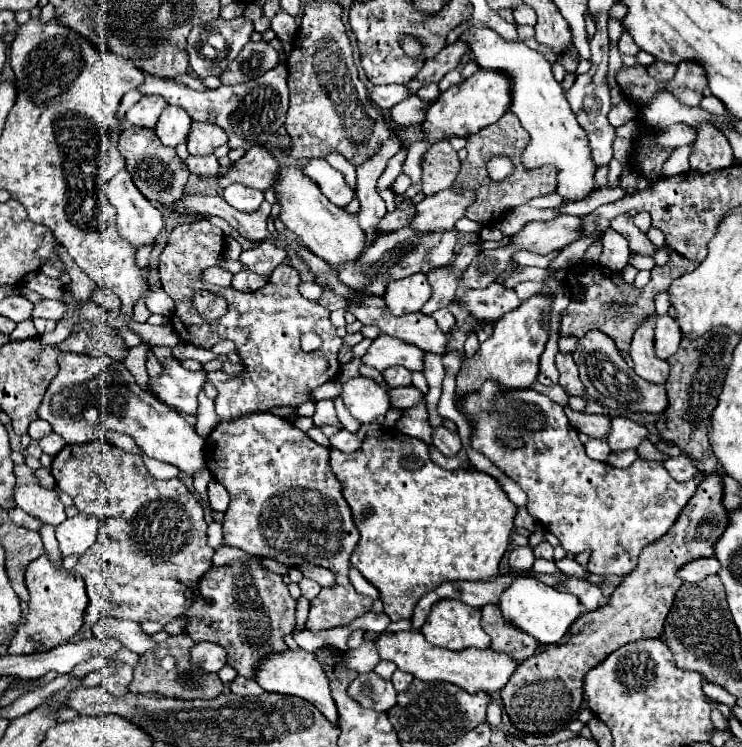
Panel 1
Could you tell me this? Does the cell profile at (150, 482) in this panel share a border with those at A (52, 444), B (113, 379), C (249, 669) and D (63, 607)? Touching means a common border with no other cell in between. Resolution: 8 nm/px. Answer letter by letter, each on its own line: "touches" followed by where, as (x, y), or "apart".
A: touches (59, 450)
B: touches (83, 442)
C: touches (203, 574)
D: touches (86, 592)

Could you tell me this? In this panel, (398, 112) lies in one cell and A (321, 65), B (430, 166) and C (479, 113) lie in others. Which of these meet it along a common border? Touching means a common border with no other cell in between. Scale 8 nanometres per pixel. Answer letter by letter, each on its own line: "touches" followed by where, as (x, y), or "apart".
A: touches (391, 120)
B: apart
C: touches (425, 113)

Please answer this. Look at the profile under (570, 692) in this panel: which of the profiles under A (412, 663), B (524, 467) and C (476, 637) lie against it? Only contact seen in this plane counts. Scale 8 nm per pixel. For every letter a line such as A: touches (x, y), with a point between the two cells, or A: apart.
A: touches (508, 679)
B: touches (666, 533)
C: apart

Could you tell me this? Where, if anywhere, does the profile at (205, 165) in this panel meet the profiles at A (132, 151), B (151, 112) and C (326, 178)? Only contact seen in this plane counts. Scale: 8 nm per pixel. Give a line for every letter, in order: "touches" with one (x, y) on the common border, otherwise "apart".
A: touches (187, 167)
B: apart
C: apart

